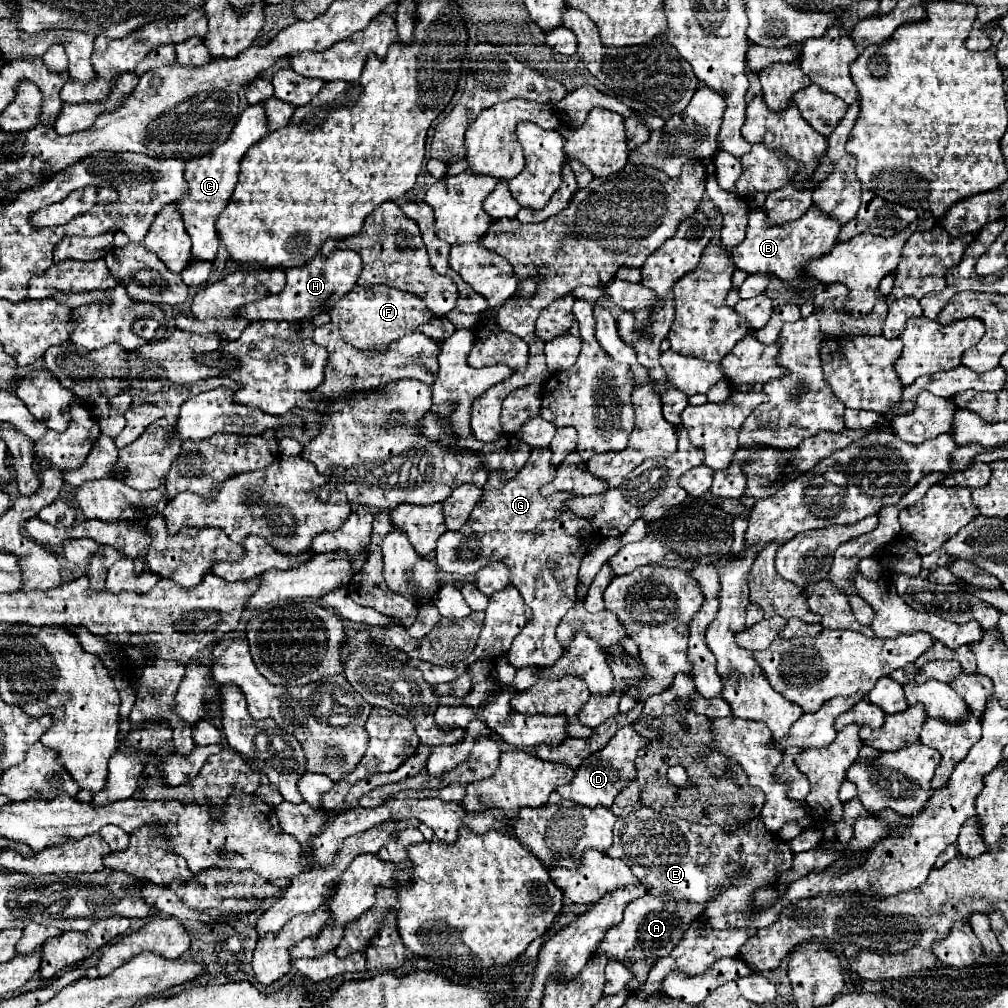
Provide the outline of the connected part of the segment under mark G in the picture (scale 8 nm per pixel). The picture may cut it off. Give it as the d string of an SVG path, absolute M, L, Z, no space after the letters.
M534 449L530 453L530 459L526 461L526 465L508 483L502 483L496 473L490 475L484 485L484 497L478 505L474 505L470 519L464 523L464 527L460 531L446 531L442 535L442 539L438 539L438 547L436 547L436 565L444 573L474 575L486 563L492 563L492 561L500 561L510 569L510 585L514 585L520 591L526 605L532 607L532 611L534 611L534 619L528 621L528 625L514 639L514 643L508 651L510 663L518 669L528 667L528 665L530 667L554 665L560 659L560 655L564 653L564 647L556 639L556 627L560 625L562 617L568 613L568 609L576 601L578 567L592 543L590 521L562 511L562 505L574 495L558 492L548 496L547 499L540 495L540 487L550 483L554 479L554 475L556 475L556 469L550 463L548 449Z

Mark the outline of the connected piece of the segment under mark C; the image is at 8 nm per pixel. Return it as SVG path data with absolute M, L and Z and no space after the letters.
M262 103L250 105L242 117L238 119L230 139L214 149L210 155L198 157L198 159L188 159L184 167L184 179L188 183L188 193L182 195L182 199L176 201L178 211L182 213L186 231L192 239L192 255L190 261L216 261L216 251L218 251L218 231L216 231L216 219L224 211L226 203L230 201L230 195L234 191L234 185L238 181L238 171L240 171L240 159L244 153L258 143L262 137L266 137L268 127L266 127L266 117L264 117L264 107Z

